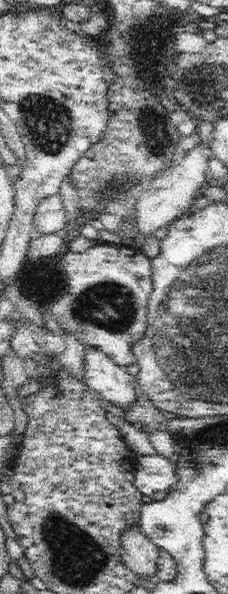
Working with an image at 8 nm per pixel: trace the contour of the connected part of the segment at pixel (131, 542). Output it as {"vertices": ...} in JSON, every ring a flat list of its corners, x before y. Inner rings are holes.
{"vertices":[[128,525,120,535,122,561,136,576,157,578,159,547,141,532,140,526]]}

